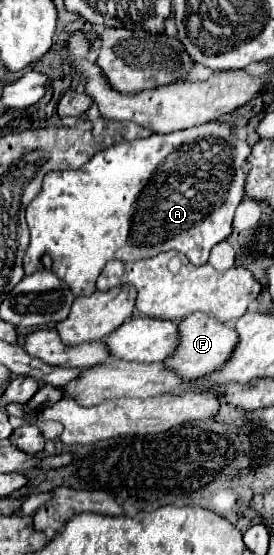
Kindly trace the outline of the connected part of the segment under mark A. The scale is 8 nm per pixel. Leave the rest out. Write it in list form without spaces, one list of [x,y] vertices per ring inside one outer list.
[[[208,122],[202,126],[194,126],[194,128],[186,128],[186,130],[178,130],[178,132],[170,132],[170,134],[152,134],[144,140],[132,140],[132,142],[120,142],[114,146],[108,146],[100,152],[96,152],[90,162],[86,162],[82,168],[78,170],[64,170],[64,172],[48,172],[42,184],[40,194],[28,204],[26,208],[26,222],[30,226],[30,246],[26,250],[24,256],[24,272],[26,274],[34,274],[38,270],[42,270],[42,256],[50,256],[52,260],[52,270],[56,276],[60,276],[74,292],[74,296],[88,296],[94,292],[96,288],[96,278],[102,272],[102,268],[106,266],[106,262],[110,260],[124,260],[124,262],[136,262],[142,258],[152,258],[160,252],[166,250],[178,250],[182,254],[188,256],[188,260],[196,266],[206,264],[208,262],[208,254],[212,250],[212,246],[216,246],[220,240],[226,240],[232,234],[232,218],[234,212],[238,208],[238,204],[244,198],[244,164],[250,156],[250,144],[244,138],[238,138],[230,124],[220,124],[220,122]]]

